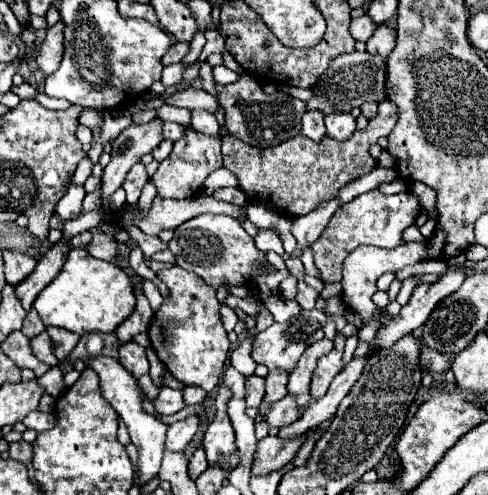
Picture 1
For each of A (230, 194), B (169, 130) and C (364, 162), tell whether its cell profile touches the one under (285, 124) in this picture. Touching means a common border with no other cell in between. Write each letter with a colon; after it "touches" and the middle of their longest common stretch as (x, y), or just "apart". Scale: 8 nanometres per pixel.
A: apart
B: apart
C: touches (261, 147)

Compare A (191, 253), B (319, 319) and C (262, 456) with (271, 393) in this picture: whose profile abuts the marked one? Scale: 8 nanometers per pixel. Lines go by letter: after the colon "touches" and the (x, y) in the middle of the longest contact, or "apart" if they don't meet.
A: apart
B: touches (280, 369)
C: apart

